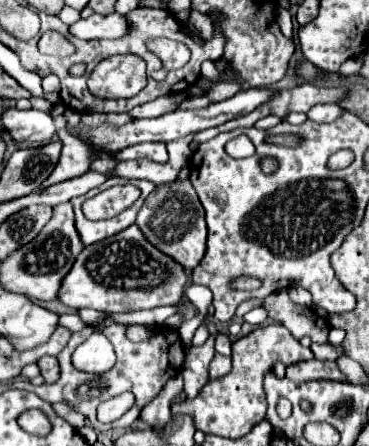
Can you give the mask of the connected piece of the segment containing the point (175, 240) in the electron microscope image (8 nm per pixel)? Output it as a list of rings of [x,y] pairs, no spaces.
[[[186,179],[184,183],[182,181],[174,181],[174,183],[168,183],[168,185],[158,185],[154,189],[154,193],[150,193],[150,197],[144,201],[144,207],[142,211],[138,213],[138,219],[136,219],[136,225],[142,229],[142,233],[146,235],[146,239],[156,245],[158,249],[162,249],[162,253],[174,257],[180,265],[186,265],[186,269],[194,269],[204,253],[206,253],[206,221],[204,221],[204,207],[192,187],[192,183]]]

